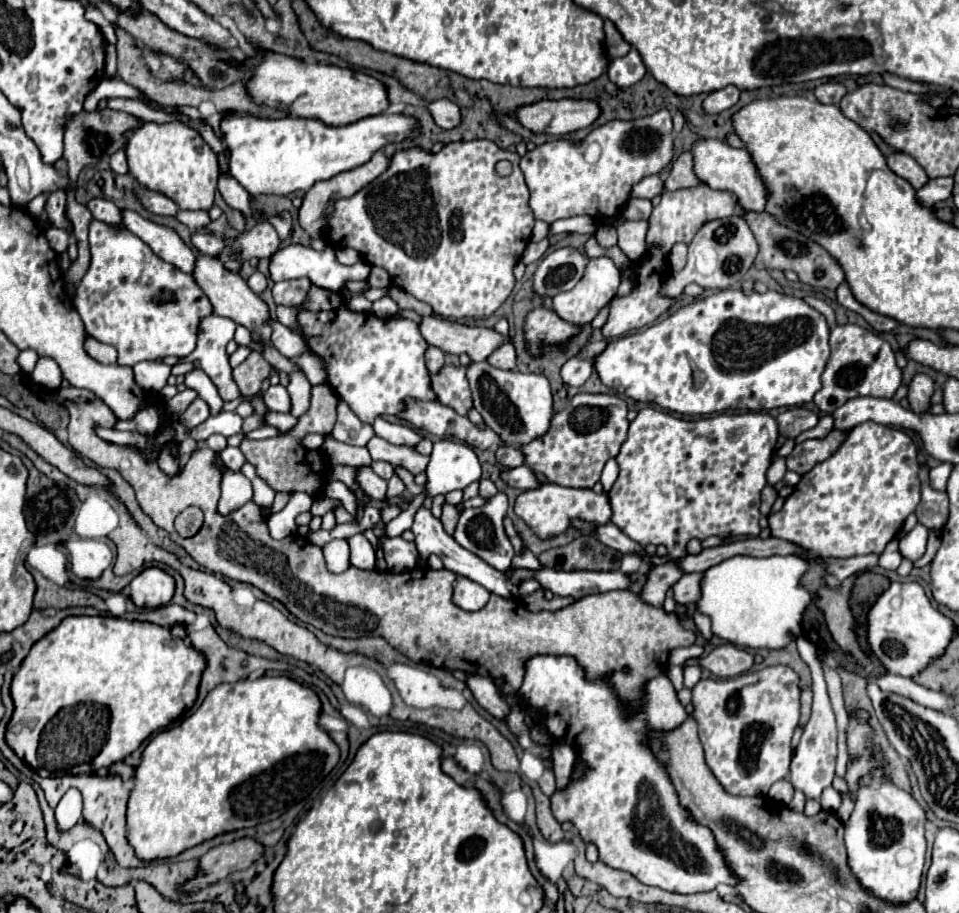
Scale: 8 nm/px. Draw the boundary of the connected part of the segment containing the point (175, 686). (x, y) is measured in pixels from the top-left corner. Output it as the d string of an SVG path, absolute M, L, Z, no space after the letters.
M66 617L56 631L32 647L12 679L14 715L8 723L6 741L40 777L82 775L110 767L194 705L202 673L204 655L184 639L172 637L166 627L118 617Z

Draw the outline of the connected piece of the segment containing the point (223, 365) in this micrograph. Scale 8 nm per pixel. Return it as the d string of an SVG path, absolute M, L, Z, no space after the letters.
M210 315L200 323L200 339L190 361L200 361L200 369L216 385L222 401L234 401L242 397L236 381L232 379L232 367L228 363L226 345L234 337L236 323L220 315Z

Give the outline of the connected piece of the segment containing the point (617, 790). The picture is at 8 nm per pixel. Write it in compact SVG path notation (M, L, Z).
M534 655L526 662L524 683L518 691L524 705L532 705L538 711L538 721L548 729L548 733L572 747L582 747L580 759L592 767L586 771L580 781L568 785L566 791L556 791L552 801L552 811L560 823L572 821L586 843L596 843L600 851L600 861L606 865L632 873L638 881L660 887L672 893L700 893L712 891L718 885L736 887L740 879L728 871L728 863L724 863L724 853L716 845L712 831L696 819L692 819L690 811L680 805L678 791L668 775L668 765L656 757L650 749L648 733L650 731L672 731L688 719L686 709L678 703L676 691L670 679L660 673L642 687L642 697L638 707L634 709L630 701L620 699L616 695L616 687L612 687L612 675L602 675L600 679L588 679L584 675L584 667L576 663L572 657L558 657L558 655Z

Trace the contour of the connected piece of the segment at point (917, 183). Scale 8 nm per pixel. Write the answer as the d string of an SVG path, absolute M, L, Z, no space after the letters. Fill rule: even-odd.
M894 151L888 155L888 167L896 175L906 179L914 189L920 189L928 181L928 175L924 173L924 169L910 155L906 155L902 151Z

